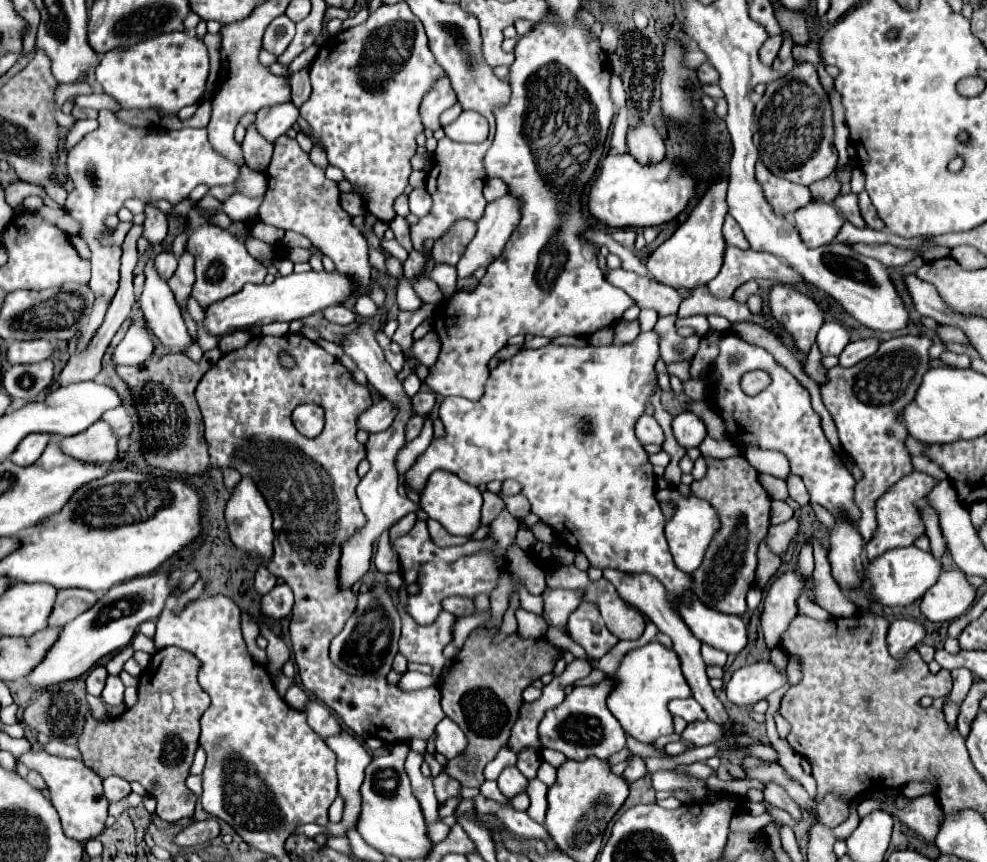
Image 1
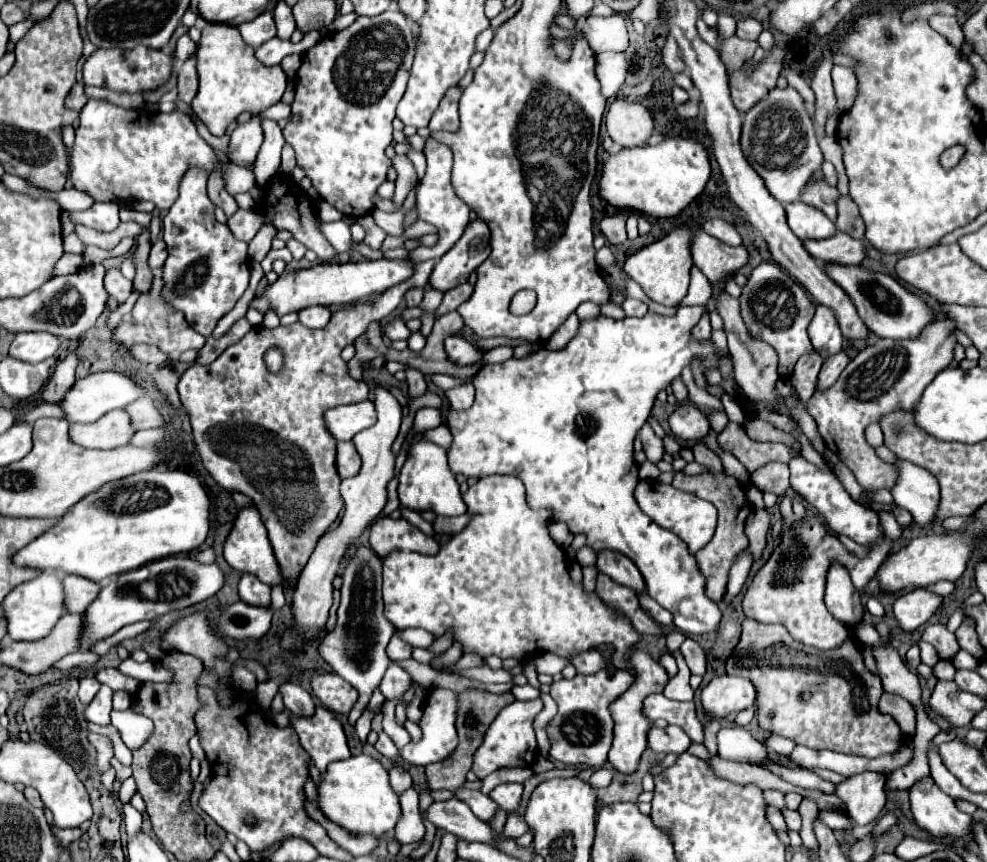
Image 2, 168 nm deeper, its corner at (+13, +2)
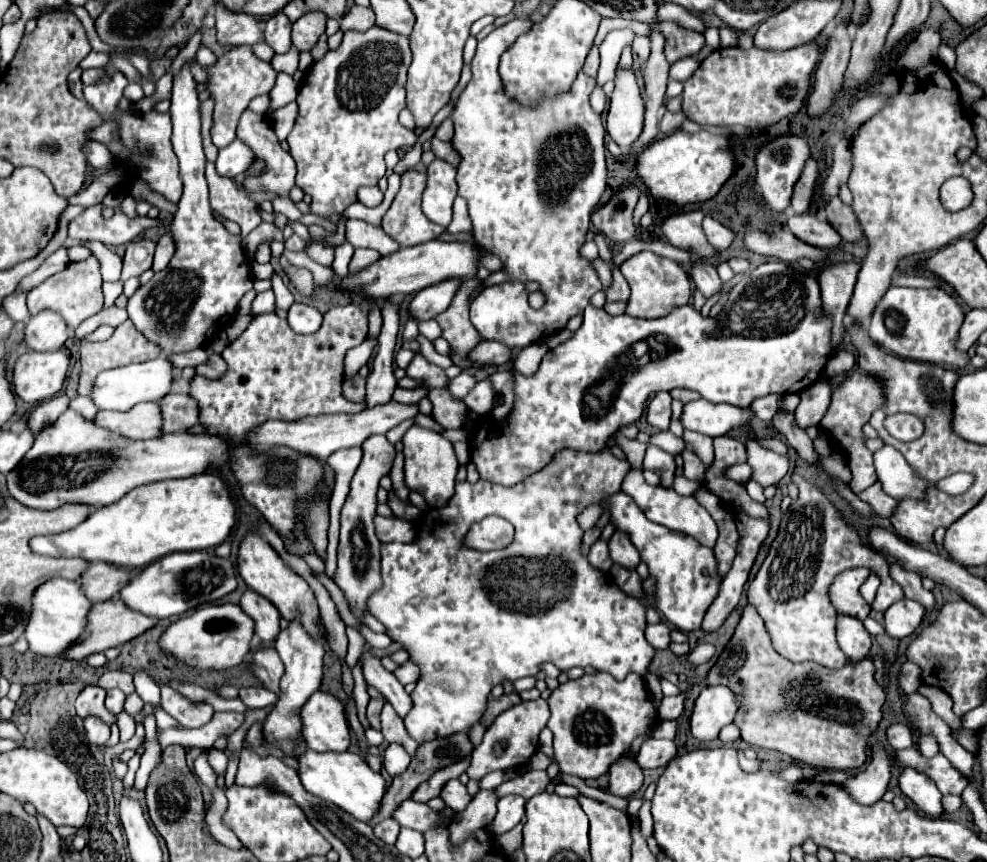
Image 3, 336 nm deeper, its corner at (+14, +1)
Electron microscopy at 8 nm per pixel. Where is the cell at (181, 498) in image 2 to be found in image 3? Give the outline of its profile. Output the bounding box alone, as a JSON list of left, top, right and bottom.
[30,475,234,569]

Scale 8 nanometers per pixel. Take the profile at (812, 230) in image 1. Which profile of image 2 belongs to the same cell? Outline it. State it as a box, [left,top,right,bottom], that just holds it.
[785,202,837,240]

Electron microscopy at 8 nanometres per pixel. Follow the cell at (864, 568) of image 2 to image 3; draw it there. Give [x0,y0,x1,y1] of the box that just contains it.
[830,571,870,621]

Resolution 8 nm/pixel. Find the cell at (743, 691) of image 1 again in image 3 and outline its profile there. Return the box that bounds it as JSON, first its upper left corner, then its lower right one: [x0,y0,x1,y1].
[690,687,738,741]

